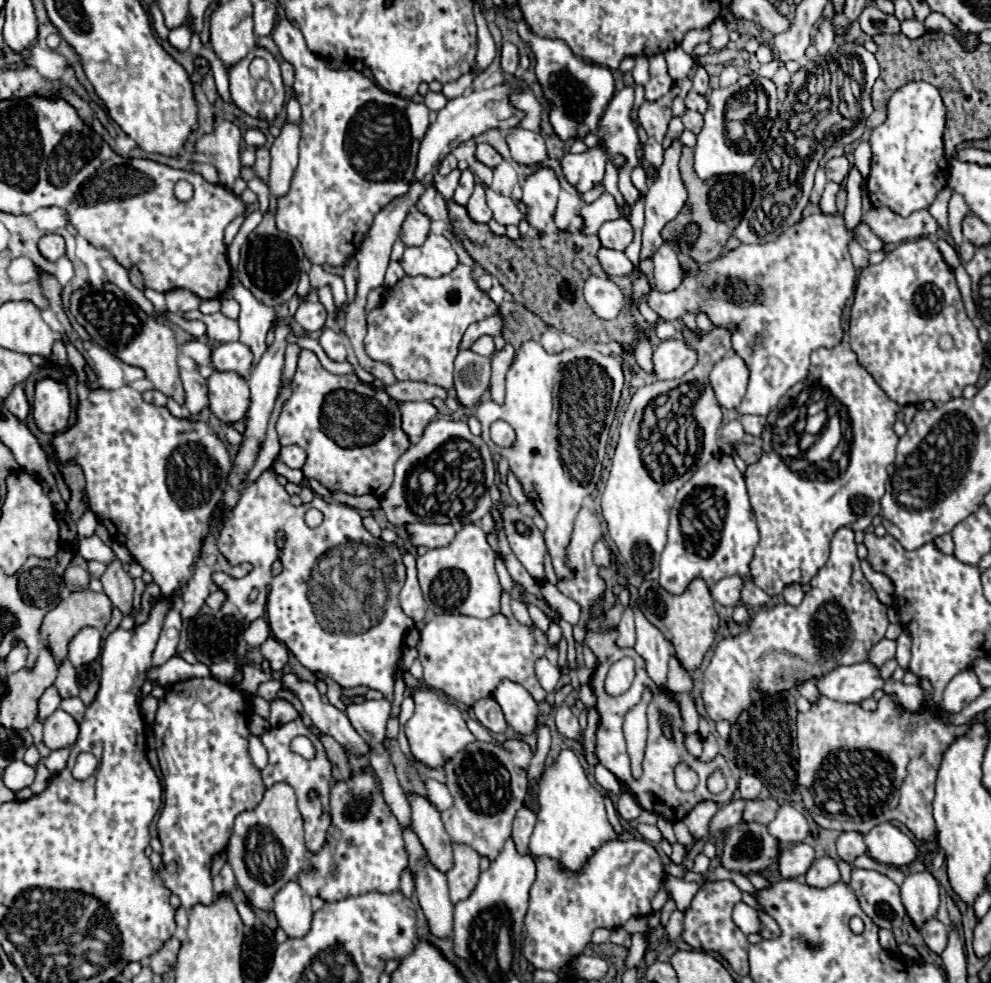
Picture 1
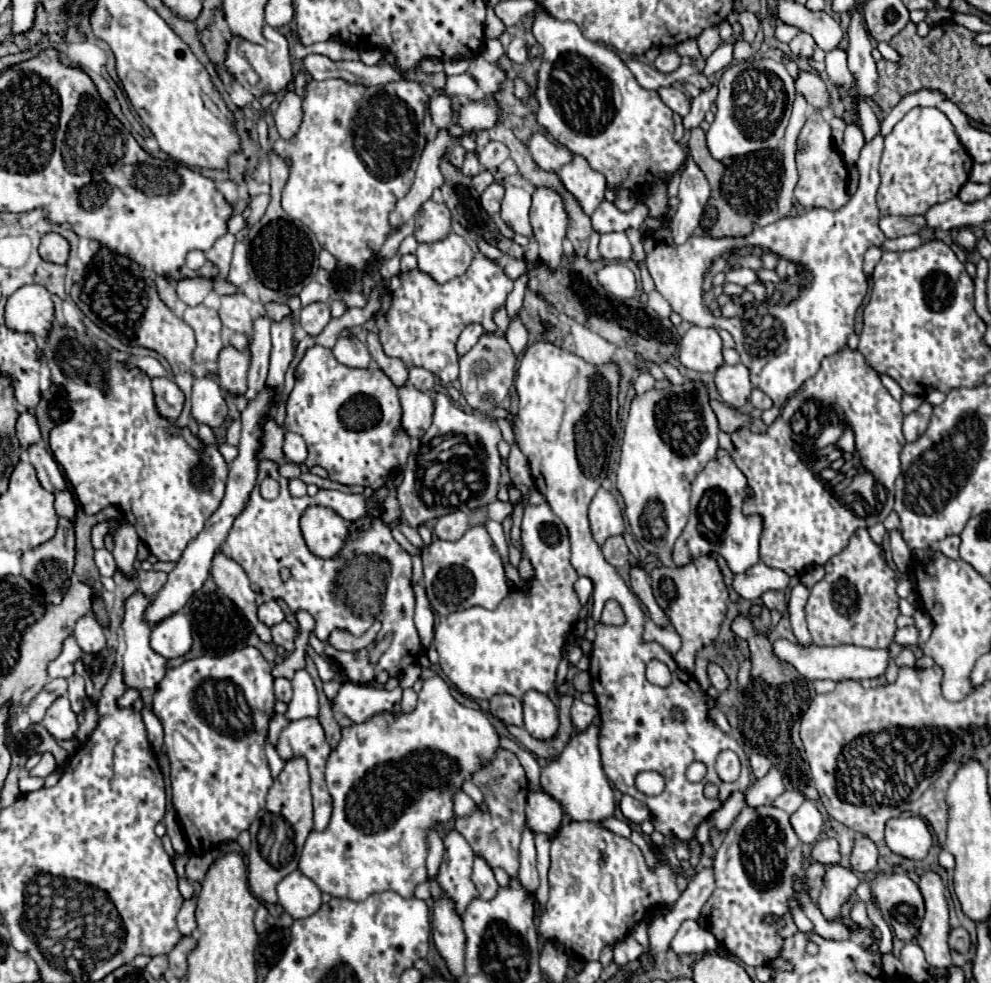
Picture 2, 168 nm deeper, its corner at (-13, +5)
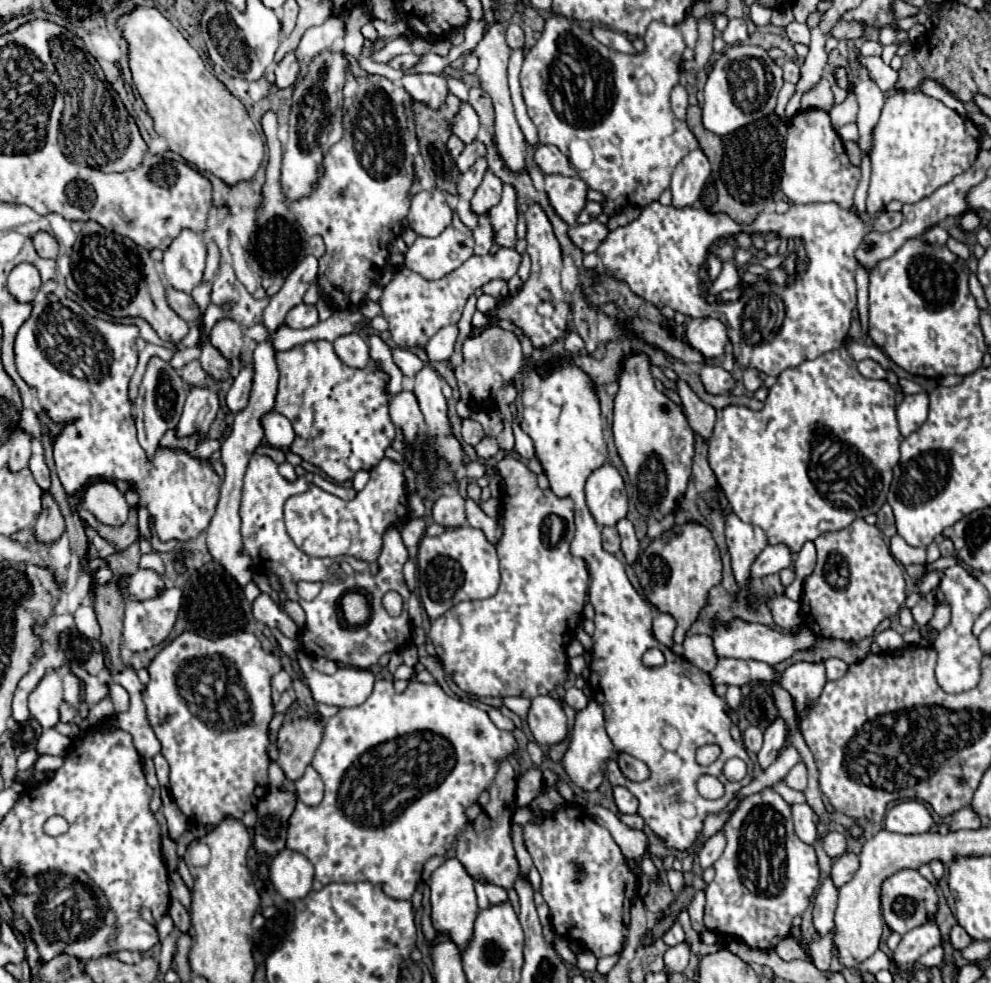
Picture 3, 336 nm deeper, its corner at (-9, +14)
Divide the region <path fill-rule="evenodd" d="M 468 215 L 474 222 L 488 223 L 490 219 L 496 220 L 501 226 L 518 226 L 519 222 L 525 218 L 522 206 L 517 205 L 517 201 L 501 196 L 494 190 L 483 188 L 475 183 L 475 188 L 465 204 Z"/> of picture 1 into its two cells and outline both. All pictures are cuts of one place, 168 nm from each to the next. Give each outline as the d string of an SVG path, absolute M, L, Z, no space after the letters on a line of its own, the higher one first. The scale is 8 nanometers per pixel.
M475 183L475 188L465 207L474 222L488 223L492 219L492 211L488 207L485 188L478 183Z
M486 189L488 207L492 211L492 219L496 220L501 226L518 226L519 222L525 218L522 206L517 205L517 201L501 196L494 190Z

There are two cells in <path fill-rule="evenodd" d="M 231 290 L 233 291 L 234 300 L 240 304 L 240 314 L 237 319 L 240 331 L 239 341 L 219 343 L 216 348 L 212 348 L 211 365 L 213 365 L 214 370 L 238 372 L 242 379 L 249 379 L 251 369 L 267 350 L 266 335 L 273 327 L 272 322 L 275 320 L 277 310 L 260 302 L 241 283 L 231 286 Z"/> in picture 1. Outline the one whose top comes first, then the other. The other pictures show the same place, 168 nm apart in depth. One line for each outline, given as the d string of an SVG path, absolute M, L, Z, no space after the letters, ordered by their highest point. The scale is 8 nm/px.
M241 283L231 286L231 290L234 300L240 304L239 342L253 352L253 365L256 365L267 350L266 335L273 327L277 310L260 302Z
M242 342L219 343L211 349L214 370L238 372L242 379L249 379L253 365L253 352Z

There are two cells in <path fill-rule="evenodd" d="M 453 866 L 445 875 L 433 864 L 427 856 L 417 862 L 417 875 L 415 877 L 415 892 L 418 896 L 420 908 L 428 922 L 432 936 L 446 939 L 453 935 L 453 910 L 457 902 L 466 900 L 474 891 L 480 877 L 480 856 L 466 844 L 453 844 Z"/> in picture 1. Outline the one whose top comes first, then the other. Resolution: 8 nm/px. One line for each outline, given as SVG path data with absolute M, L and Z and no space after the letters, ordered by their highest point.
M453 844L453 866L445 876L451 902L466 900L474 891L480 877L480 856L466 844Z
M427 856L417 862L415 892L432 936L446 939L453 935L453 910L447 876L430 864Z

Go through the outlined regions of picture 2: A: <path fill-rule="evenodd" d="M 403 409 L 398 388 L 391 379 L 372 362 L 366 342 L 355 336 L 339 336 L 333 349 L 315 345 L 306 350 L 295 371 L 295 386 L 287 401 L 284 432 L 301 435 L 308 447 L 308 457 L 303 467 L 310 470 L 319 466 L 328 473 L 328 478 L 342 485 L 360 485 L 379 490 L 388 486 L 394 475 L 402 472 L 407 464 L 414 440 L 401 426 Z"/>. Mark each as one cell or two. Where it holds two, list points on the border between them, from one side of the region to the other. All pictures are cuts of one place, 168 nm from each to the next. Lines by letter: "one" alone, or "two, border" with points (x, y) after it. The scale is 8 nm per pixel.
A: two, border (332, 349), (332, 354), (347, 366), (366, 367), (372, 363)

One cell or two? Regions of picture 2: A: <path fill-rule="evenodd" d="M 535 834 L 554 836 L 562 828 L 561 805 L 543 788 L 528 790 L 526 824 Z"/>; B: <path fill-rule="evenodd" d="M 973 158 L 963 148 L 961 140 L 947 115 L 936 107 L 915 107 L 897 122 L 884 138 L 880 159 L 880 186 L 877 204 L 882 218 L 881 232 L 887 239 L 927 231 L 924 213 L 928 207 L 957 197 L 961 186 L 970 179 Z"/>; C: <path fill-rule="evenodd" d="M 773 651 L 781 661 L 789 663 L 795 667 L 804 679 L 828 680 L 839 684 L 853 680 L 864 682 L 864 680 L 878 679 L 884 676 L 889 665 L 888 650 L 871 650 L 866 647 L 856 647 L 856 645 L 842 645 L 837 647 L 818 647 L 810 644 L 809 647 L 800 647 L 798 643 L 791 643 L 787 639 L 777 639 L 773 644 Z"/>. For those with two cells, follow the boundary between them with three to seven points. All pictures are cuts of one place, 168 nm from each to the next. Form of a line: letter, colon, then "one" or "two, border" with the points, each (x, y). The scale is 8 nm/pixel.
A: one
B: two, border (882, 216), (887, 214), (903, 216), (921, 214), (923, 216)
C: one

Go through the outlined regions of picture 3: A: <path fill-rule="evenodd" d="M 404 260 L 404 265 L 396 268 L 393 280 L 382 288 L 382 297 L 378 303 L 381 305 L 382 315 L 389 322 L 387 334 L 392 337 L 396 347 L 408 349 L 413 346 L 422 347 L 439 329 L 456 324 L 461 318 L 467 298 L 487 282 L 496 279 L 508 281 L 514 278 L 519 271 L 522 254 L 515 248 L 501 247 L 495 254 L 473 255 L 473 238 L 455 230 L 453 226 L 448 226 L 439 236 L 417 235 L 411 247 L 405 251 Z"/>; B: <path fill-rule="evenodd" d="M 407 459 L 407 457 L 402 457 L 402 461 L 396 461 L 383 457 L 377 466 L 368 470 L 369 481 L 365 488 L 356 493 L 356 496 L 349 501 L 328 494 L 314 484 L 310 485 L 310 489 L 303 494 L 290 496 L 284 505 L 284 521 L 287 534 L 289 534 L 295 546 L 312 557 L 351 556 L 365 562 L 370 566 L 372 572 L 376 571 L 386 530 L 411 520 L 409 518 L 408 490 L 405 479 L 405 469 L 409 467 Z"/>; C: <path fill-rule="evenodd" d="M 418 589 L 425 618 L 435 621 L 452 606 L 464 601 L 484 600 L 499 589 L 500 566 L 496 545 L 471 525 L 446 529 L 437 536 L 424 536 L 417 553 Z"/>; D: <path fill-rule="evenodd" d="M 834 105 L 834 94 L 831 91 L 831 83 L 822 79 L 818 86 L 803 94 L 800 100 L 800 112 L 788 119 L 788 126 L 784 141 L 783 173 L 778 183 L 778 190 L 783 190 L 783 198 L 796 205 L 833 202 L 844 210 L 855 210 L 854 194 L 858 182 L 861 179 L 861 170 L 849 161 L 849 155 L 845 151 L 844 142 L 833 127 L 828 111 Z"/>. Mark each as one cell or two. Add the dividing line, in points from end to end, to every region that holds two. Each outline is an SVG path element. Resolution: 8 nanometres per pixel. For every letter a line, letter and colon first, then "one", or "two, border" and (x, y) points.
A: two, border (474, 255), (471, 255), (443, 277), (431, 280), (403, 265)
B: one
C: one
D: two, border (800, 110), (819, 107), (827, 111)

